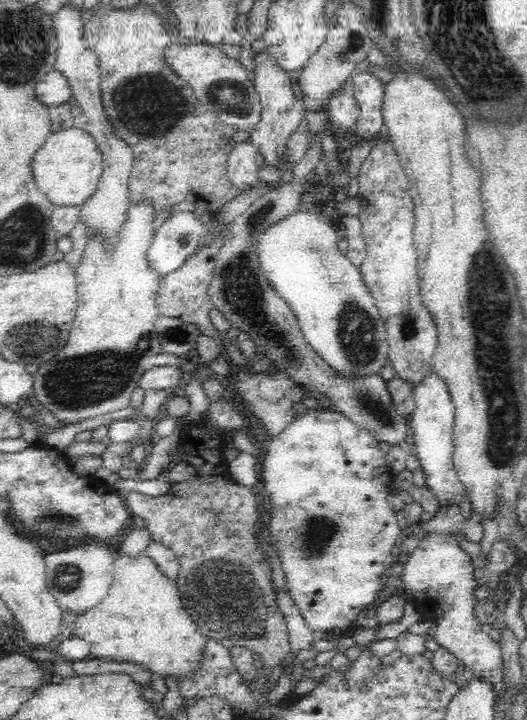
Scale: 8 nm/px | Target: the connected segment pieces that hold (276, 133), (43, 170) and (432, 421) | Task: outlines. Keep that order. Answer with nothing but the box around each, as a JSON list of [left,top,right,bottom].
[[250,48,308,170],[32,128,102,206],[410,368,466,507]]

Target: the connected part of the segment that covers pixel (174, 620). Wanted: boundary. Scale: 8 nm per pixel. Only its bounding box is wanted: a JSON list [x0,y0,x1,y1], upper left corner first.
[75,553,207,679]

